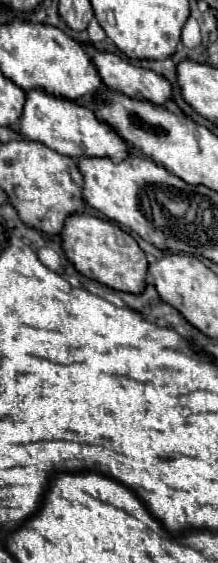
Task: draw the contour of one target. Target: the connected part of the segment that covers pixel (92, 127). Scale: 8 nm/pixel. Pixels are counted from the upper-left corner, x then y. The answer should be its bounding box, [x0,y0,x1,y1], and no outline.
[20,90,130,162]

